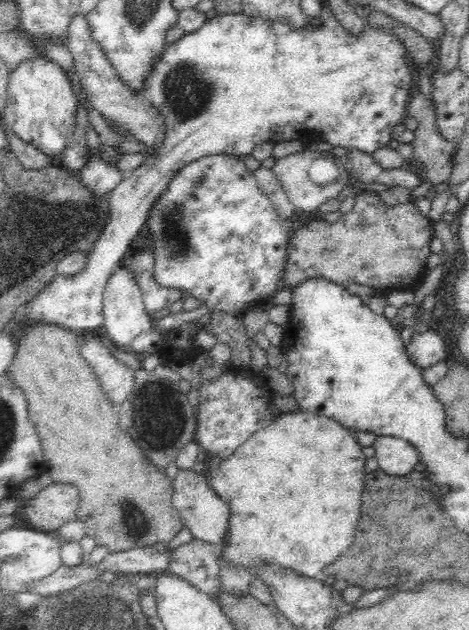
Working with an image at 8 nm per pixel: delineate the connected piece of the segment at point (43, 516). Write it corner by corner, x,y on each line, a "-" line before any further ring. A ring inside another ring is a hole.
54,483
45,487
39,493
27,501
23,501
21,515
31,521
35,530
43,532
54,531
59,529
64,523
75,519
80,504
79,490
71,484

